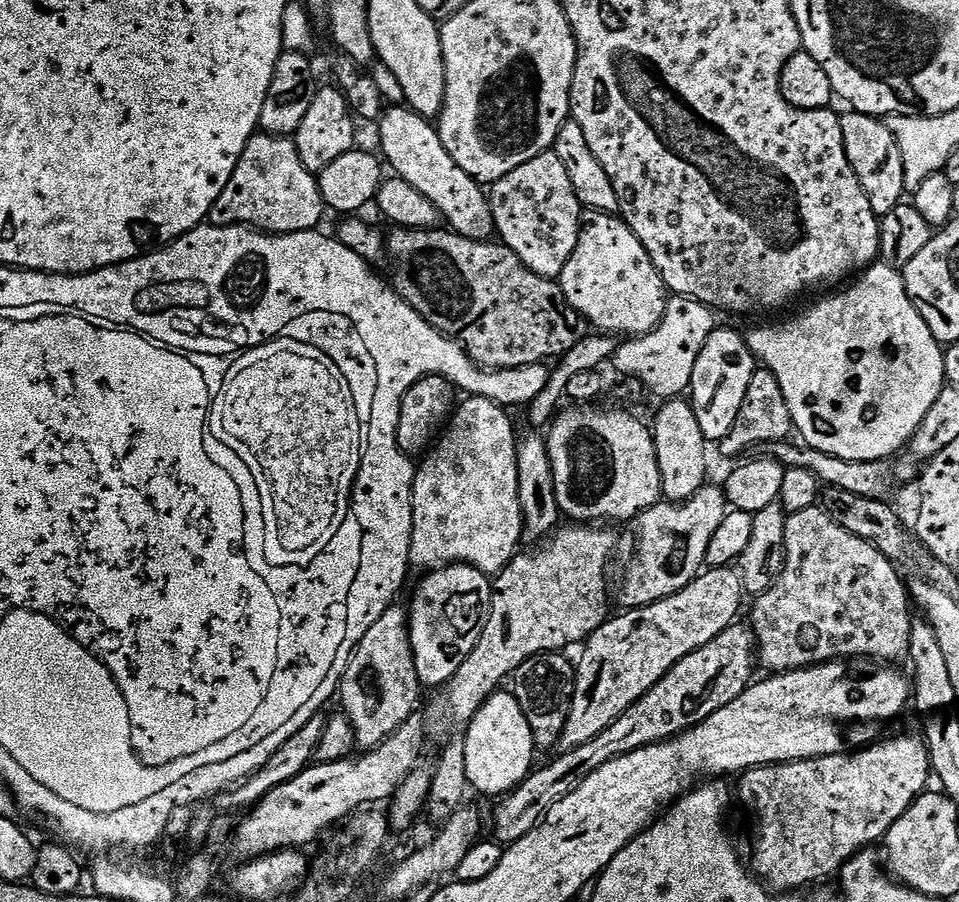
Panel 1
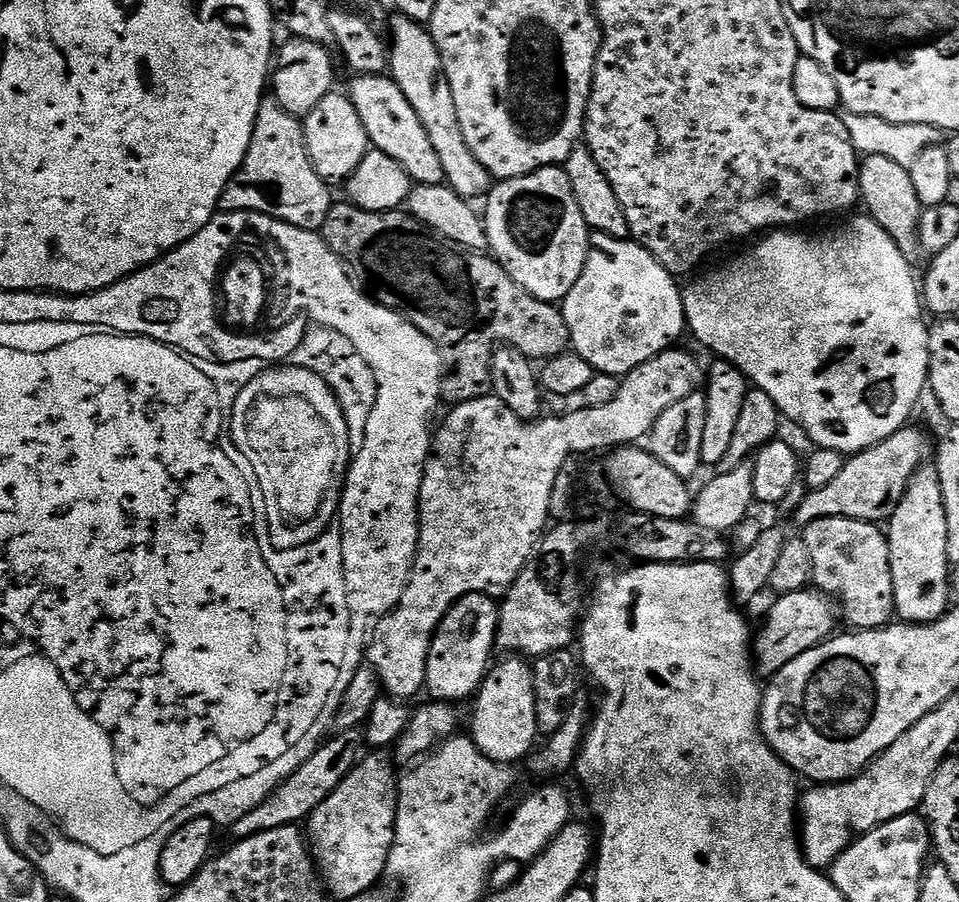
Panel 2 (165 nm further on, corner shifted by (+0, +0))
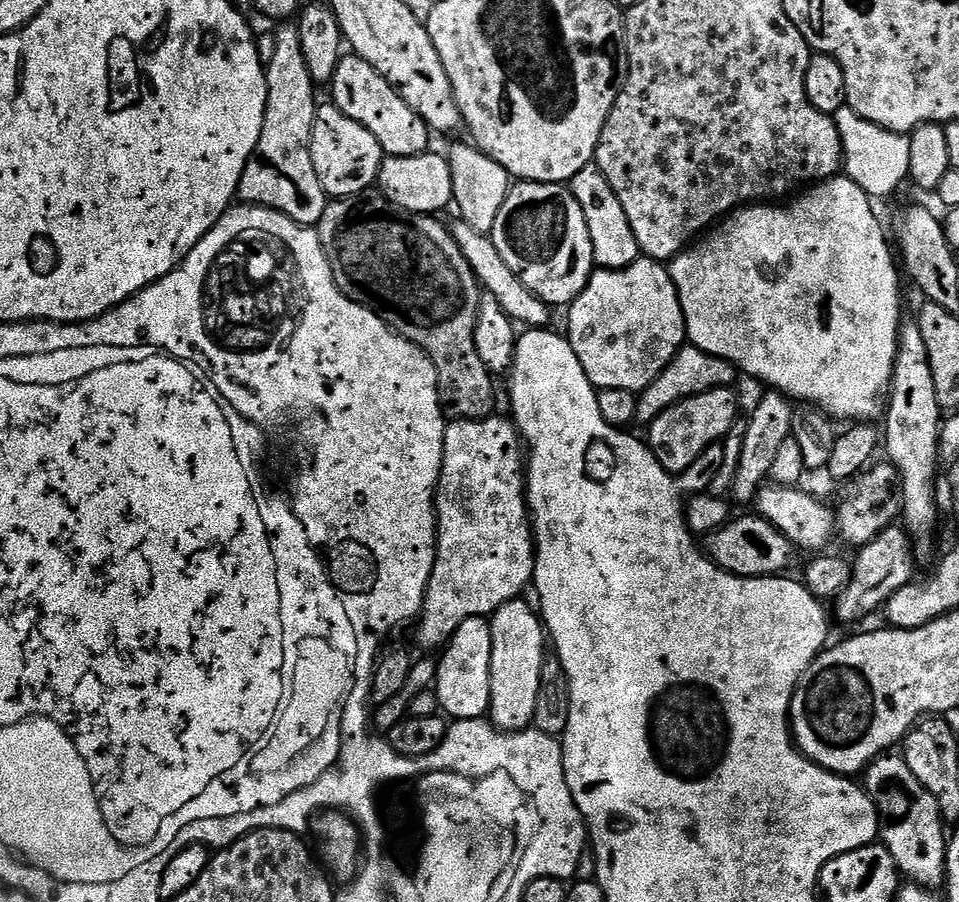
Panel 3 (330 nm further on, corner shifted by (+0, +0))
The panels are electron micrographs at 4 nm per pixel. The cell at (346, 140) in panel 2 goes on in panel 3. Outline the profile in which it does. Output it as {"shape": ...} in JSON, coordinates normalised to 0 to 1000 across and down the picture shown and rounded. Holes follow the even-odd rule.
{"shape":[[[345,113],[335,114],[330,121],[323,171],[327,175],[327,188],[332,188],[332,202],[336,202],[346,220],[385,212],[395,201],[396,186],[403,176],[394,153],[382,140],[369,135],[369,131],[361,131]]]}

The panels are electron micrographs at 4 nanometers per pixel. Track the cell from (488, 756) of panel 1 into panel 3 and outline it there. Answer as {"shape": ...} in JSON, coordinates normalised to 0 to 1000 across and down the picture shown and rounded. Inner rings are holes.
{"shape":[[[539,663],[528,667],[511,684],[513,728],[511,729],[511,797],[526,812],[544,812],[556,806],[557,783],[561,783],[561,761],[569,731],[569,697],[555,674]]]}

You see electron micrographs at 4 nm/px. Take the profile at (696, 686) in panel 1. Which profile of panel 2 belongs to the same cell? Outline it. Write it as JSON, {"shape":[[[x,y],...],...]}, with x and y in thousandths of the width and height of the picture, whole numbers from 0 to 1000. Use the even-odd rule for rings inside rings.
{"shape":[[[857,655],[820,656],[808,664],[801,674],[801,684],[792,702],[786,705],[786,741],[797,752],[808,749],[820,734],[828,734],[832,725],[840,725],[840,721],[859,713],[869,704],[872,683],[874,687],[873,671],[867,661]]]}

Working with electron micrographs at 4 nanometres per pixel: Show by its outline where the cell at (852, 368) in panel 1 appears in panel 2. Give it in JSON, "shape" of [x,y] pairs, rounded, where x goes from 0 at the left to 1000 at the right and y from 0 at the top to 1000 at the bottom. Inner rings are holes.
{"shape":[[[898,237],[898,239],[889,238],[887,242],[889,244],[884,244],[881,246],[877,253],[872,253],[869,257],[855,257],[852,262],[842,262],[838,255],[805,255],[800,258],[796,264],[789,265],[788,271],[785,273],[781,279],[776,279],[773,284],[767,284],[764,286],[760,293],[755,293],[752,297],[747,297],[743,302],[738,302],[735,304],[731,310],[726,310],[723,313],[718,319],[714,318],[712,320],[711,327],[713,330],[713,353],[715,356],[715,364],[718,369],[723,368],[726,371],[726,377],[730,381],[735,381],[738,386],[743,386],[748,391],[746,392],[750,398],[759,400],[767,407],[769,410],[775,412],[777,417],[780,418],[781,422],[787,429],[792,430],[799,437],[803,437],[803,441],[807,441],[807,446],[813,452],[814,458],[819,462],[822,461],[844,483],[848,489],[846,490],[852,497],[864,497],[865,499],[874,499],[875,501],[881,503],[892,503],[903,499],[904,497],[909,497],[916,490],[920,490],[924,486],[928,486],[928,481],[935,479],[937,475],[944,473],[948,469],[947,466],[951,461],[951,456],[955,452],[955,447],[959,443],[959,438],[966,435],[969,429],[968,424],[968,402],[970,401],[970,388],[968,387],[968,366],[969,360],[964,359],[964,350],[966,351],[965,343],[961,340],[961,324],[957,318],[957,306],[951,303],[951,297],[949,294],[948,285],[941,282],[941,277],[936,277],[936,273],[928,264],[928,259],[924,259],[924,255],[920,255],[920,251],[916,251],[916,246],[911,246],[909,241],[904,237]]]}

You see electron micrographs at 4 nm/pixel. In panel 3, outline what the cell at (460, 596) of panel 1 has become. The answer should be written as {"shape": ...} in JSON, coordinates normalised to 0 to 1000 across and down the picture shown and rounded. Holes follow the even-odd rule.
{"shape":[[[504,683],[486,685],[467,708],[457,727],[457,747],[453,764],[464,795],[477,798],[499,798],[511,789],[511,729],[513,694]]]}

